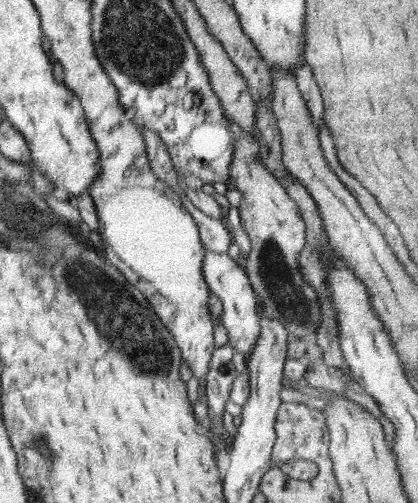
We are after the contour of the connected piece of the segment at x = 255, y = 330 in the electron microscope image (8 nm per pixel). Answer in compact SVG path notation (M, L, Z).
M205 248L203 277L211 294L222 301L221 323L225 326L230 338L229 345L244 353L248 358L260 338L261 327L260 317L256 310L257 298L248 273L228 253L217 253Z

